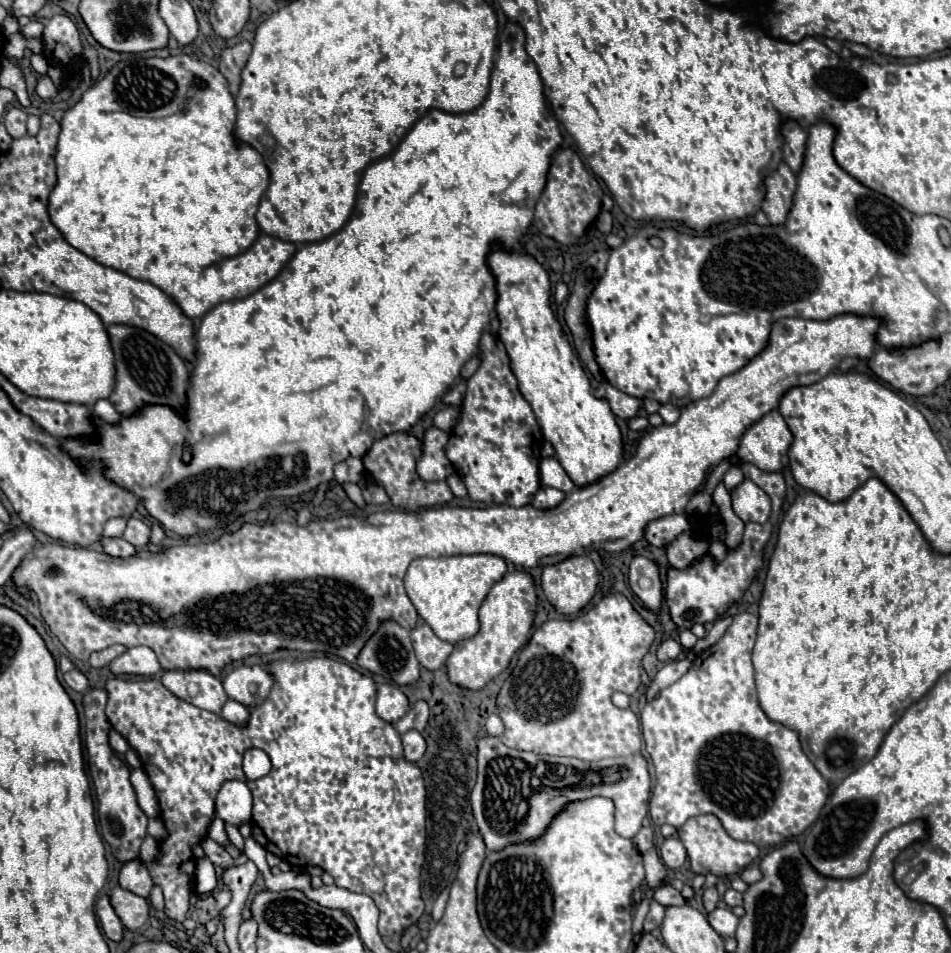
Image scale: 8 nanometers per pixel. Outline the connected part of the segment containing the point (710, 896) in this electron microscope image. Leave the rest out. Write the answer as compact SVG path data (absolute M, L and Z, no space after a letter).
M710 886L710 888L706 888L706 890L704 890L704 906L706 906L706 910L708 910L708 912L716 908L718 900L720 900L720 896L718 896L716 886Z

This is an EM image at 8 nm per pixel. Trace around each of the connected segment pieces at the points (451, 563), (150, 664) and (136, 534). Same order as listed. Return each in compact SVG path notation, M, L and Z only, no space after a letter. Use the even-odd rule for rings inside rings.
M492 554L418 558L410 564L404 578L404 586L418 614L436 632L436 636L456 644L478 634L478 608L484 602L490 588L504 578L506 570L508 568L504 558Z
M134 646L134 648L128 648L116 660L112 660L110 670L114 674L154 676L156 672L160 672L160 664L158 664L156 654L148 646Z
M130 518L122 538L124 538L126 542L130 542L132 546L136 546L136 548L144 548L144 546L148 544L148 536L150 536L150 528L148 528L142 520Z

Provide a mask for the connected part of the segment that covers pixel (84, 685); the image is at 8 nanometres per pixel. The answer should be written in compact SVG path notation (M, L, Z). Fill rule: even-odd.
M72 670L72 672L66 672L64 674L64 680L66 684L76 690L76 692L86 692L88 690L88 678L80 672L80 670Z

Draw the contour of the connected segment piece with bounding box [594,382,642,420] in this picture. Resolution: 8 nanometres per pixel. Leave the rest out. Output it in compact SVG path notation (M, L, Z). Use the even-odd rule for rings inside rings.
M602 382L602 384L598 386L598 390L594 392L594 396L600 398L600 400L606 400L606 402L610 404L612 412L614 412L618 418L622 418L622 420L634 418L634 416L638 414L640 406L642 406L642 400L632 398L632 396L616 390L616 388L614 388L612 384L608 384L608 382Z

